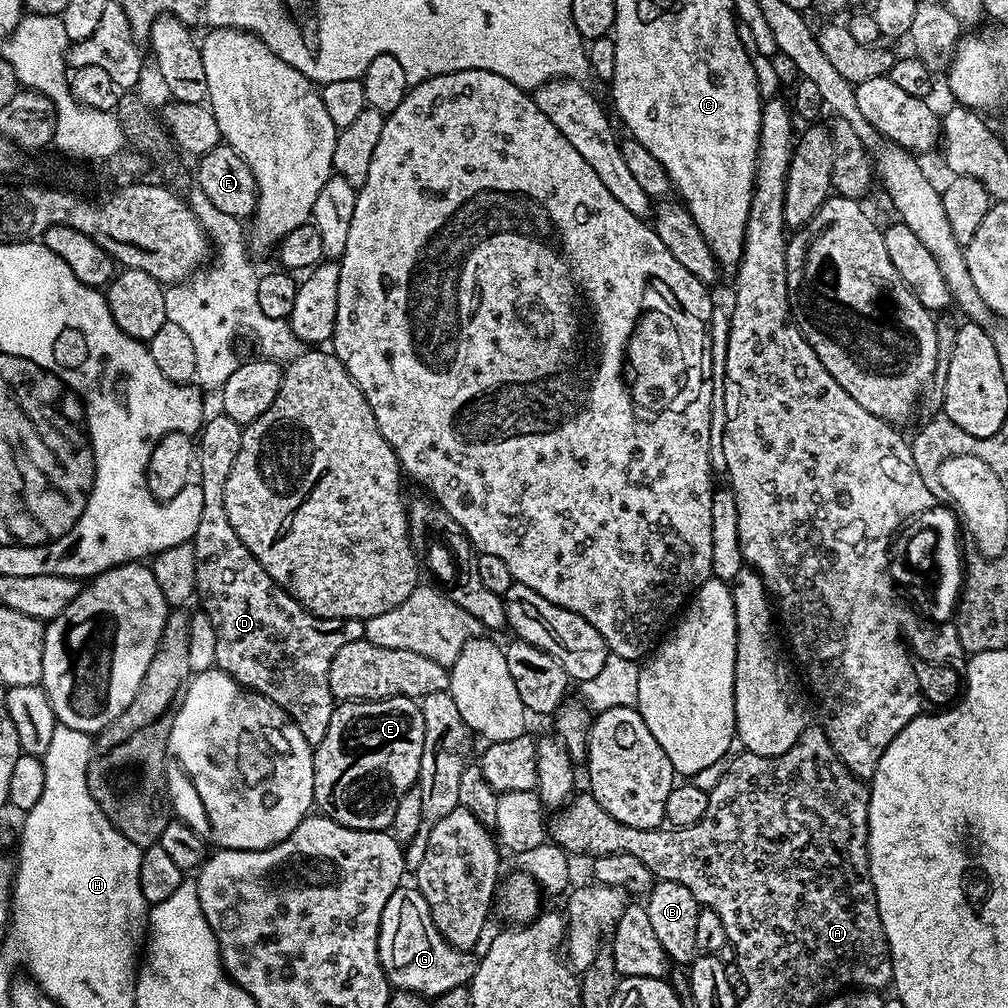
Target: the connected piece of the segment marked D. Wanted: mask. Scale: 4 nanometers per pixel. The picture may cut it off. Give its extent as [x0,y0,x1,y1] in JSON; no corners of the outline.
[190,414,364,746]

